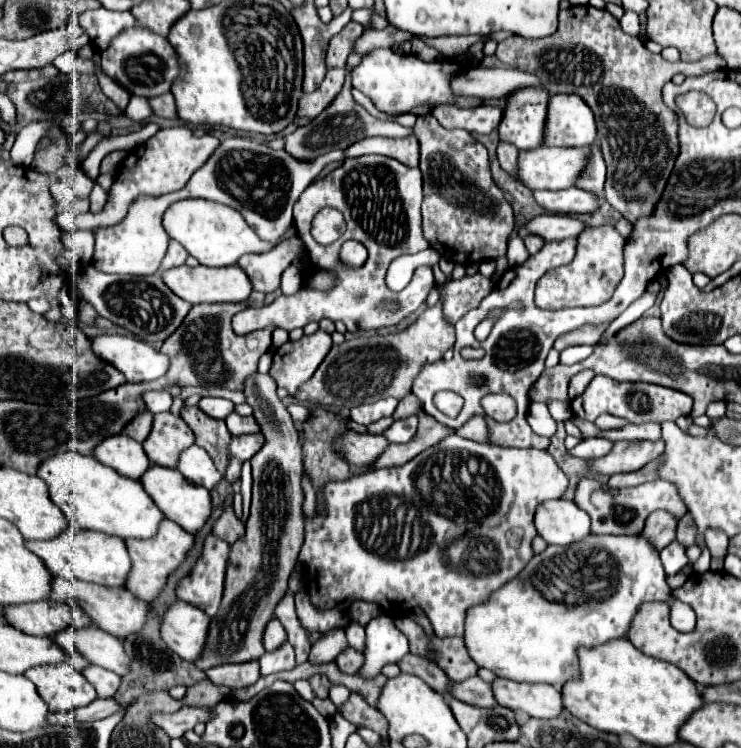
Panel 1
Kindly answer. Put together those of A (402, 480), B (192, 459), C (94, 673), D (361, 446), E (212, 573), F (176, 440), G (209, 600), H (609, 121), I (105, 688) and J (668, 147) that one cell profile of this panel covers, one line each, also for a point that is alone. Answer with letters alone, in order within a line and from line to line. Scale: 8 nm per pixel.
A
B
C I
D
E G
F
H J

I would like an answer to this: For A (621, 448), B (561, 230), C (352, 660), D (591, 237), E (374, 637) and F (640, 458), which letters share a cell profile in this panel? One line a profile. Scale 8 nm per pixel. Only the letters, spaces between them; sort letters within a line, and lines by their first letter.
A F
B
C
D
E

